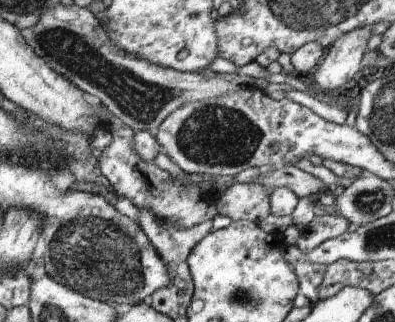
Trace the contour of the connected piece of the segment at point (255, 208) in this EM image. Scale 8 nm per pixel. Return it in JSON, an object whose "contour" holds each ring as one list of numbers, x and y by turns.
{"contour":[[260,183,232,184,222,192,216,205,218,214,228,216,232,221,259,223,272,213,268,189]]}

